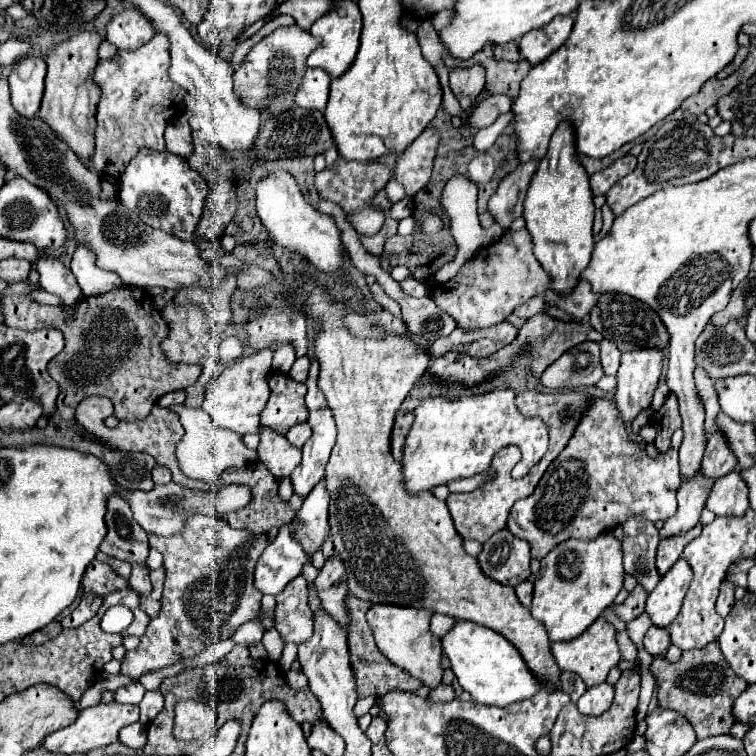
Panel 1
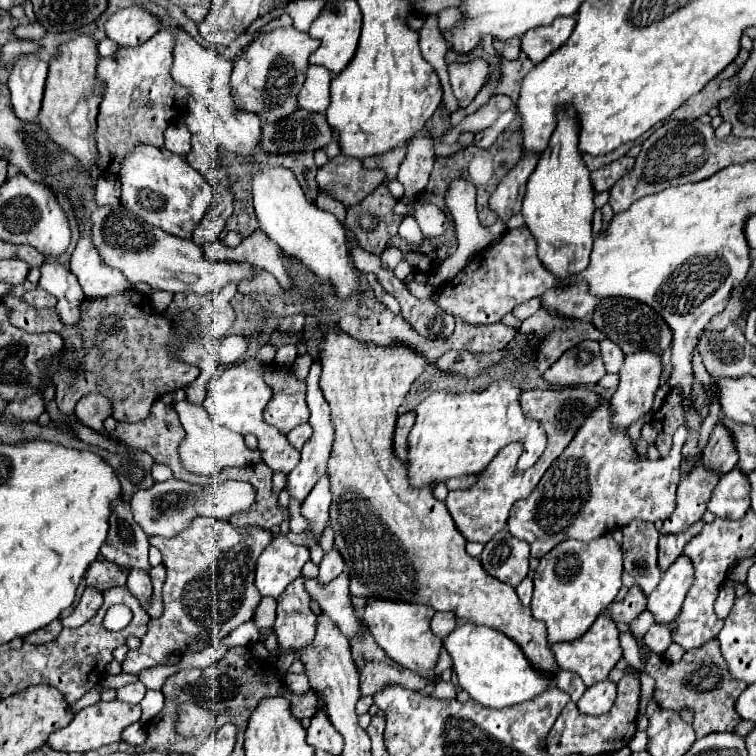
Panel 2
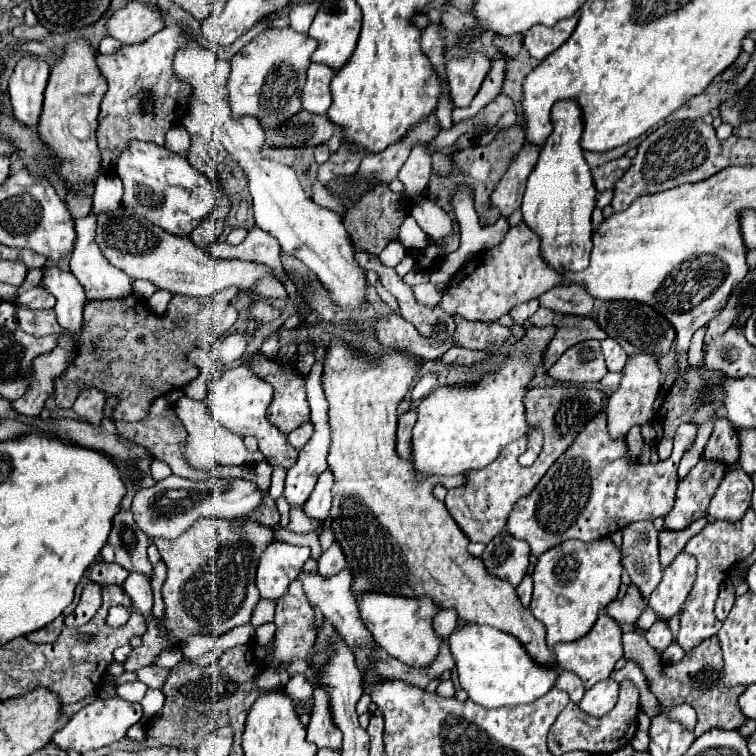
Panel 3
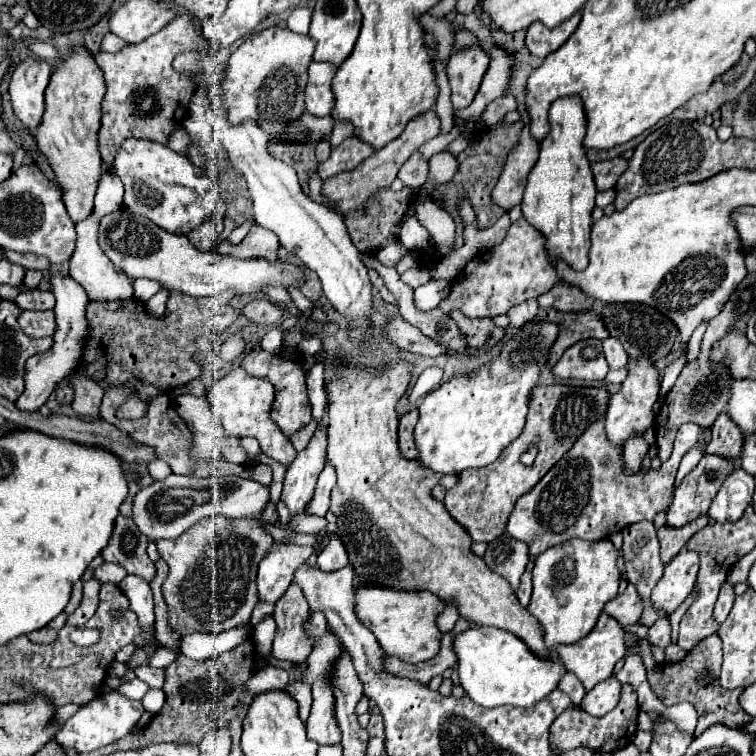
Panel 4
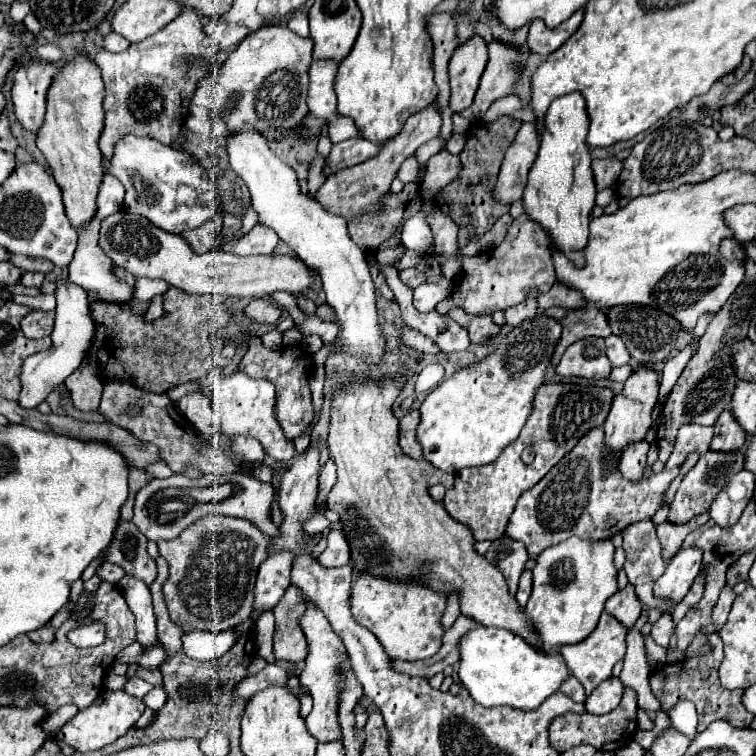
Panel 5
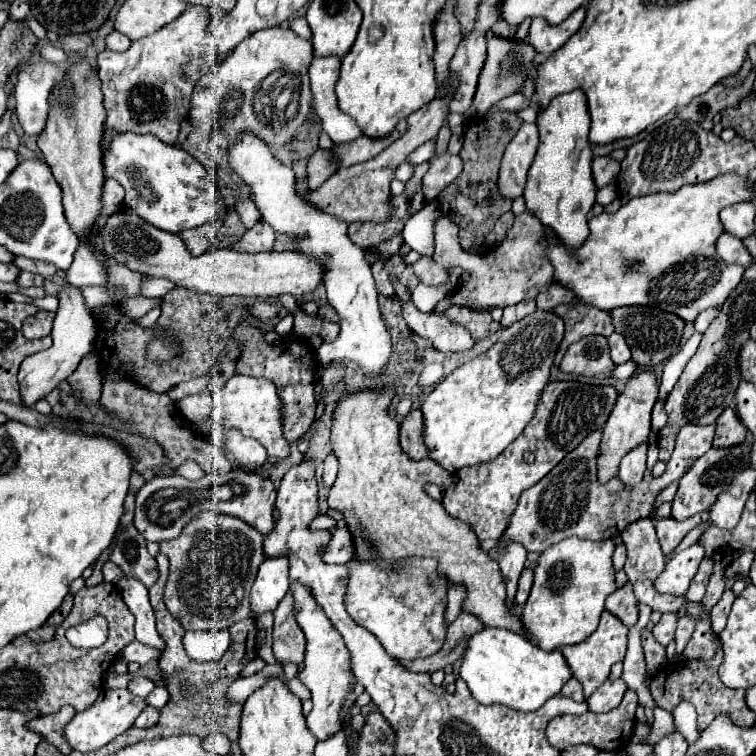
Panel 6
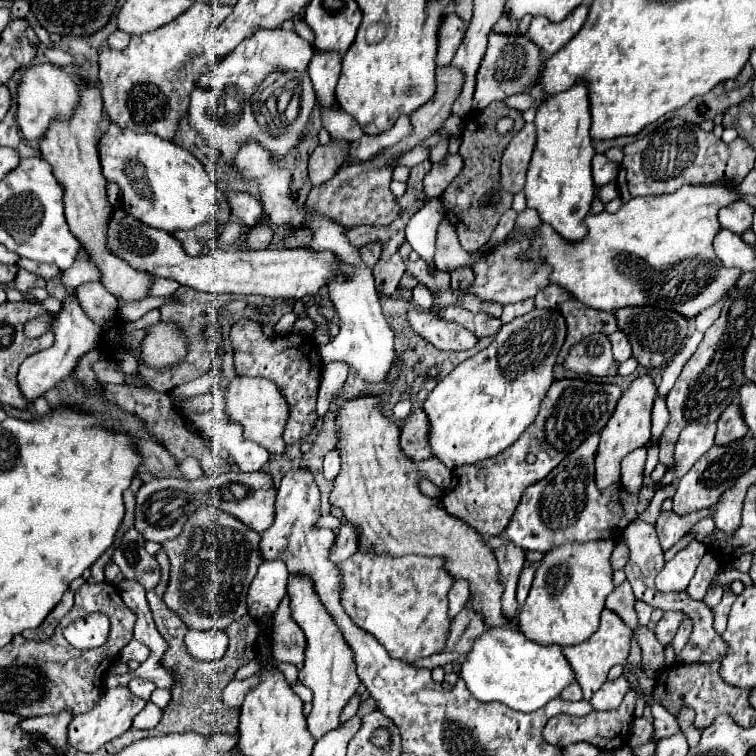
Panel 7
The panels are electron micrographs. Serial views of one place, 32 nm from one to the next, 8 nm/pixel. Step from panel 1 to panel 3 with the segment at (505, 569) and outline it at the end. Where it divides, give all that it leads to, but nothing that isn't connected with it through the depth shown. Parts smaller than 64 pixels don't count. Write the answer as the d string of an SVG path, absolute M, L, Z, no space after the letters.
M502 532L502 536L496 536L486 546L482 562L492 574L500 576L502 580L508 580L514 588L518 588L528 568L528 556L530 548L526 542L512 538L508 532Z

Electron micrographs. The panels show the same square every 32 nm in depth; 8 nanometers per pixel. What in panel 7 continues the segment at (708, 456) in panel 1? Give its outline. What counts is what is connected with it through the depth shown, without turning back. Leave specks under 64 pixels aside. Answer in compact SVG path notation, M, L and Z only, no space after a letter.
M730 404L722 416L718 418L718 432L716 432L716 444L728 444L732 440L738 440L748 432L748 426L744 424L744 416L740 412L738 404Z

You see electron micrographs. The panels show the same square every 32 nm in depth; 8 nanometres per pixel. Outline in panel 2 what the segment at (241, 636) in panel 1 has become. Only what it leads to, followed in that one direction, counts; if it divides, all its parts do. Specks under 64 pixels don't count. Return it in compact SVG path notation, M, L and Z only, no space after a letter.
M249 621L240 625L228 636L226 636L221 642L231 647L234 647L246 645L248 646L250 643L254 644L255 641L257 643L259 640L259 628L253 623L253 621Z

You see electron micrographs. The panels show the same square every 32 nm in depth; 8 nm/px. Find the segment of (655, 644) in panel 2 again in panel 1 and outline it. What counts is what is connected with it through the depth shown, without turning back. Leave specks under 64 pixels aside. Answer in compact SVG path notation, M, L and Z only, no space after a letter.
M650 626L650 630L644 636L644 648L652 654L652 656L660 656L668 650L670 646L670 632L668 628L656 628Z

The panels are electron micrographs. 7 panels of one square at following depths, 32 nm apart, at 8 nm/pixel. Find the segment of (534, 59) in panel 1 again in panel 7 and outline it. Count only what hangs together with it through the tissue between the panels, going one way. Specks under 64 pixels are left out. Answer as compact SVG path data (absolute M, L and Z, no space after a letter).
M580 4L580 8L576 8L576 14L570 12L562 22L552 22L544 16L534 16L528 36L534 44L540 46L540 50L550 56L556 54L560 48L564 48L584 26L584 22L588 20L588 4Z

